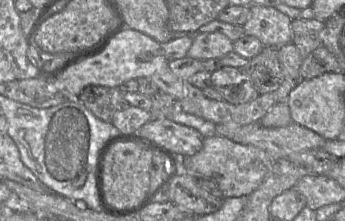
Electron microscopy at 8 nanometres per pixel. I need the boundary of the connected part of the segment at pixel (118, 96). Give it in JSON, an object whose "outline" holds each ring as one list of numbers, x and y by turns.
{"outline":[[89,85,77,99,96,117,106,122,111,122,113,115,125,105,123,93,117,87]]}

